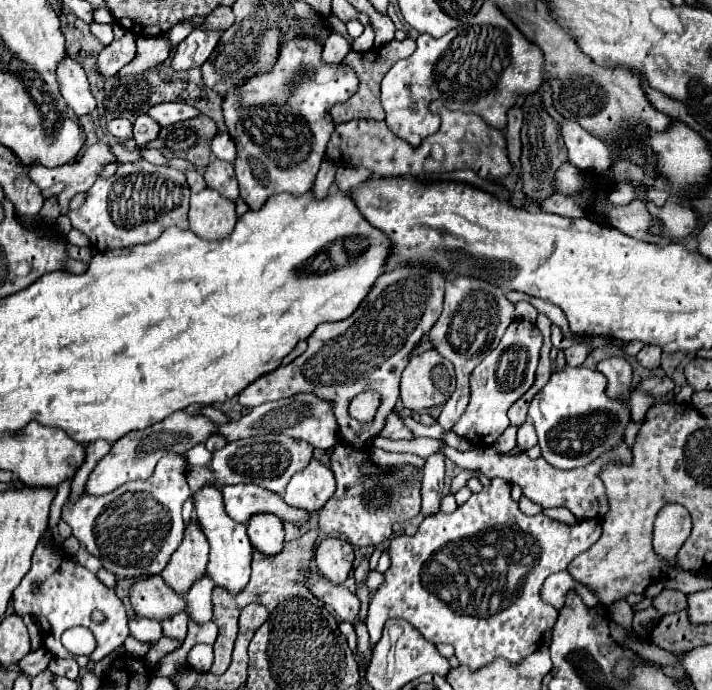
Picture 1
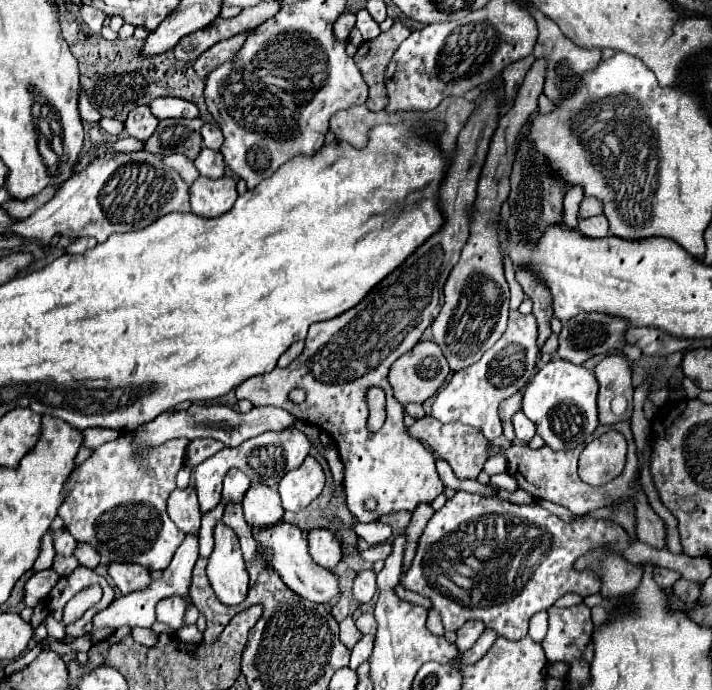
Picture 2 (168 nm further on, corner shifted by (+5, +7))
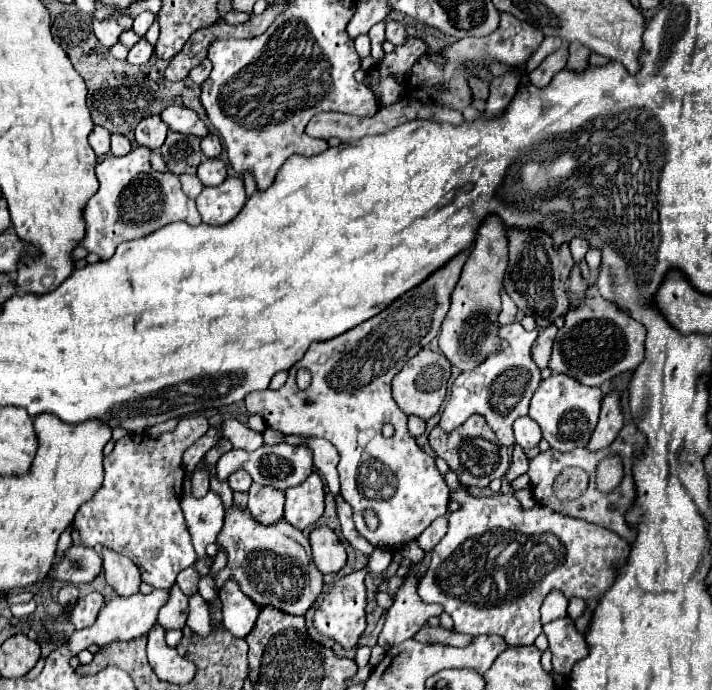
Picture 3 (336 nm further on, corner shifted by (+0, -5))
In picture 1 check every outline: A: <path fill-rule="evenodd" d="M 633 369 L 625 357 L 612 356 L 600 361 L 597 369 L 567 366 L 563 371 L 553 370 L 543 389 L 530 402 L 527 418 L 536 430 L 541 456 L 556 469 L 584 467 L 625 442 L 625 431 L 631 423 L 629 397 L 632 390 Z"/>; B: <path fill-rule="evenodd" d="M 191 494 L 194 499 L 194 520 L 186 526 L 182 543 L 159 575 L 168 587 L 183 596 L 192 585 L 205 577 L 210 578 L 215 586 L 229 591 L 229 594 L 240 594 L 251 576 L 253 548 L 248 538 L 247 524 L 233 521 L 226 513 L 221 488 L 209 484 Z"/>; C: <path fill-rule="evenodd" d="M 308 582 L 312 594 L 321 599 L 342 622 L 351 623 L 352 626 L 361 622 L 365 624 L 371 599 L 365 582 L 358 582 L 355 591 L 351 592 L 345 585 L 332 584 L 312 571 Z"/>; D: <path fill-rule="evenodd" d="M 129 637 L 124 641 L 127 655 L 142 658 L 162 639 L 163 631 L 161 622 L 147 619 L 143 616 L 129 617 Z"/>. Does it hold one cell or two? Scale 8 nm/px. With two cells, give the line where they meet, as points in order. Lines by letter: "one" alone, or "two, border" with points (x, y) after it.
A: two, border (596, 369), (605, 377), (605, 392), (609, 396), (623, 397), (628, 400)
B: two, border (193, 520), (201, 529), (208, 544), (206, 576)
C: two, border (354, 592), (360, 601), (359, 618), (361, 621)
D: two, border (129, 635), (131, 634), (150, 647)

